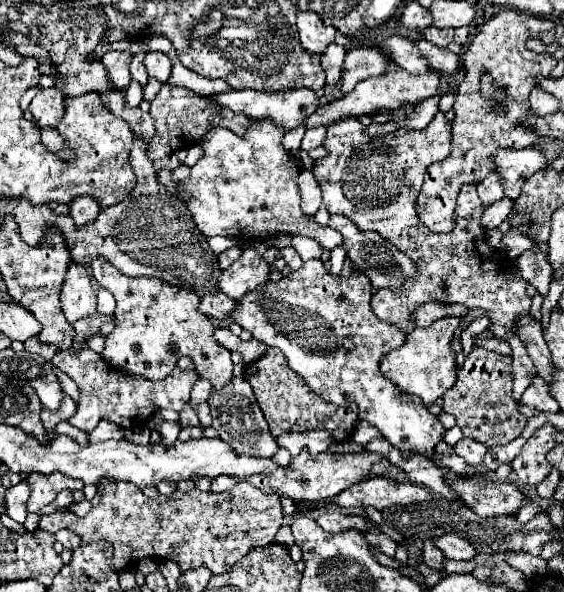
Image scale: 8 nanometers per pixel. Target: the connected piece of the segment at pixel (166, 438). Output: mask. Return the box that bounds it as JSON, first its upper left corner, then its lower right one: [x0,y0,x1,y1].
[156,421,180,445]

